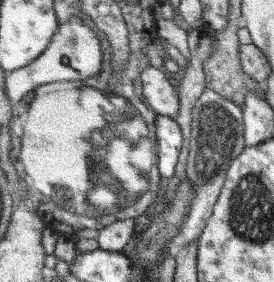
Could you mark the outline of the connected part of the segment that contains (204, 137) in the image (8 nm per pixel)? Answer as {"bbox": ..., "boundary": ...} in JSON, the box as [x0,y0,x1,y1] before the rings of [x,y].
{"bbox":[174,87,247,250],"boundary":[[[205,87],[192,109],[191,135],[186,173],[195,187],[193,205],[187,213],[181,233],[174,239],[176,250],[202,235],[222,193],[230,162],[247,146],[242,107],[221,93]]]}

